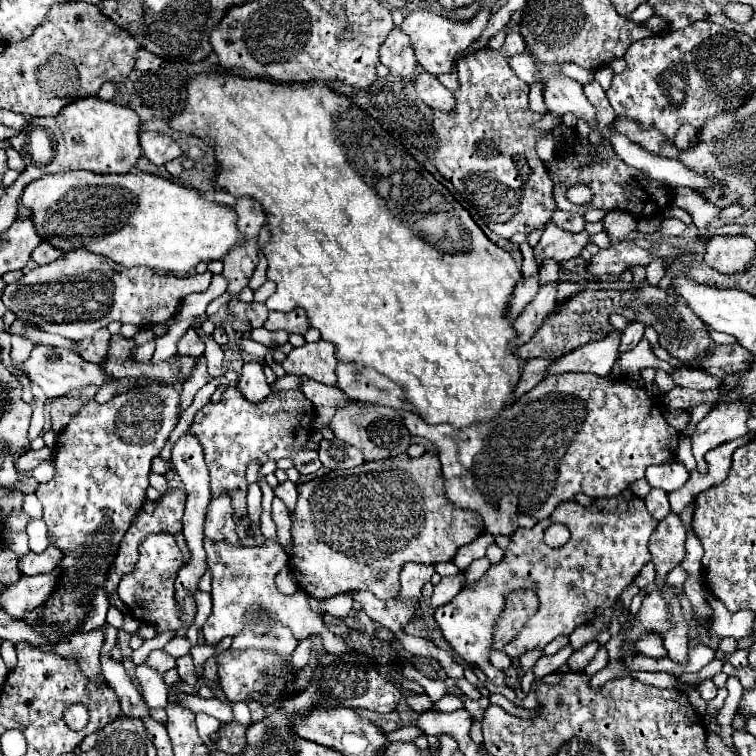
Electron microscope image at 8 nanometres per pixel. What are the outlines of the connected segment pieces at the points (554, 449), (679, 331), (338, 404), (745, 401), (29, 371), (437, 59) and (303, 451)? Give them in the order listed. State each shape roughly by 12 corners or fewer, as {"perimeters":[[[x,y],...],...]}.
{"perimeters":[[[549,375],[495,421],[427,425],[491,535],[615,497],[679,433],[643,387]],[[589,289],[545,317],[519,357],[563,357],[613,329],[609,313],[655,327],[679,363],[715,341],[679,297]],[[301,377],[301,391],[315,405],[325,427],[339,409],[359,405],[361,411],[377,403],[355,401],[339,387]],[[753,395],[717,403],[691,443],[705,473],[705,453],[749,431]],[[35,345],[23,371],[49,399],[109,379],[75,351]],[[481,7],[453,21],[429,9],[405,17],[419,65],[449,73],[479,41],[491,15]],[[237,387],[193,423],[235,523],[247,517],[247,465],[291,459],[307,449],[315,411],[299,389],[251,403]]]}

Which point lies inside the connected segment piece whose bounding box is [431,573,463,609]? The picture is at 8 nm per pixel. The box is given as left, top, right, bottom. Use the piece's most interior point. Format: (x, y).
(449, 587)

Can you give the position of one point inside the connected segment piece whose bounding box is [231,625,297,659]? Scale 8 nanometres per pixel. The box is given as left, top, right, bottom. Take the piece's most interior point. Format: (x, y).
(282, 642)

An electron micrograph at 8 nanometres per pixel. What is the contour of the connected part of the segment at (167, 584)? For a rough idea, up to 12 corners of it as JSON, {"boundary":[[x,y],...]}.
{"boundary":[[151,533],[117,589],[133,617],[181,631],[173,589],[183,555]]}

